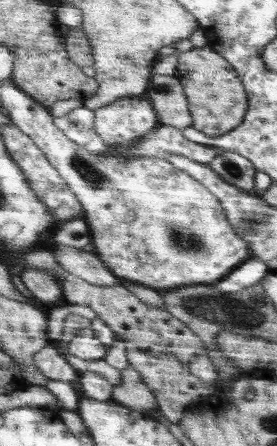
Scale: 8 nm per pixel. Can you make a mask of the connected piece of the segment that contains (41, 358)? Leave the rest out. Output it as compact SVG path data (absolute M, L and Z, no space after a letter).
M54 344L46 345L33 359L38 372L42 372L42 376L46 376L47 380L73 384L80 379L80 372L66 361L64 354Z

